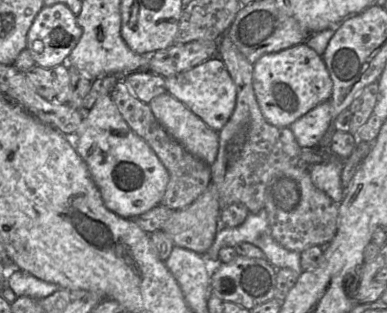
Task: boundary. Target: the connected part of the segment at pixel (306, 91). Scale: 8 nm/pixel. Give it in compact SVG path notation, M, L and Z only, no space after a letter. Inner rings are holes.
M306 43L264 54L253 64L253 90L261 113L276 127L289 127L318 104L329 101L332 86L322 57Z

